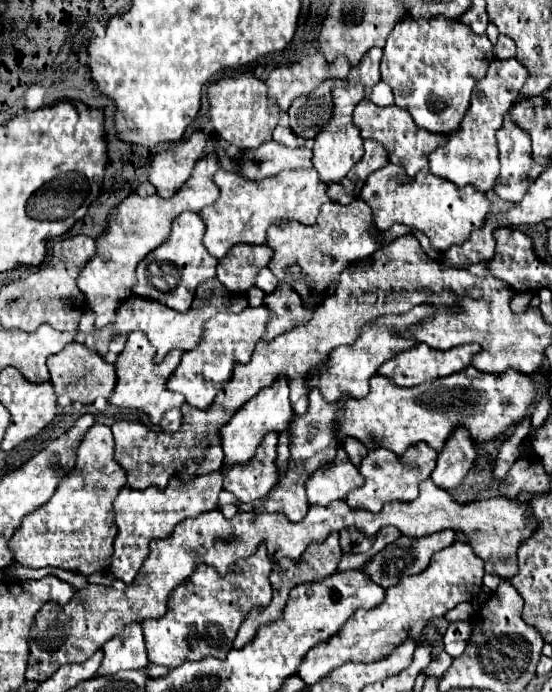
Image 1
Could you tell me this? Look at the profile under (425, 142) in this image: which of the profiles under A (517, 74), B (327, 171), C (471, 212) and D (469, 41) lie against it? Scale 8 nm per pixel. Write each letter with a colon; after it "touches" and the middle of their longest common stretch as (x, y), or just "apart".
A: touches (433, 151)
B: touches (353, 121)
C: touches (405, 172)
D: touches (416, 123)

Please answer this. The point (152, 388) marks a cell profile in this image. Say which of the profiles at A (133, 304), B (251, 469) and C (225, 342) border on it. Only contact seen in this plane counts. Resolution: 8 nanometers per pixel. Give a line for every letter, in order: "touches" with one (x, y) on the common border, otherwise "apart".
A: touches (152, 346)
B: apart
C: touches (170, 377)

